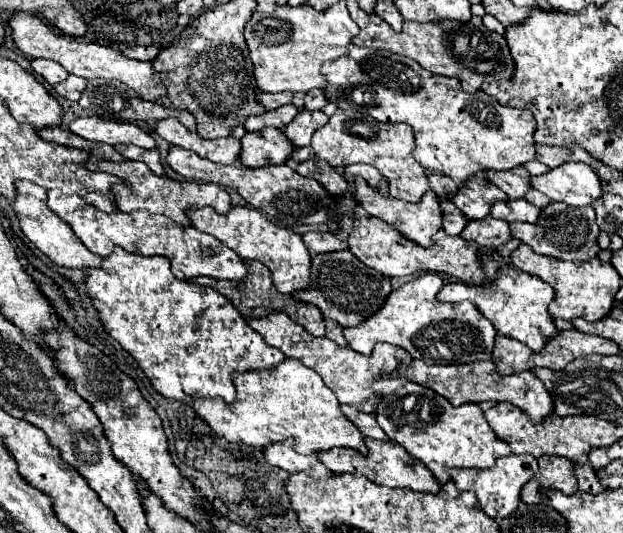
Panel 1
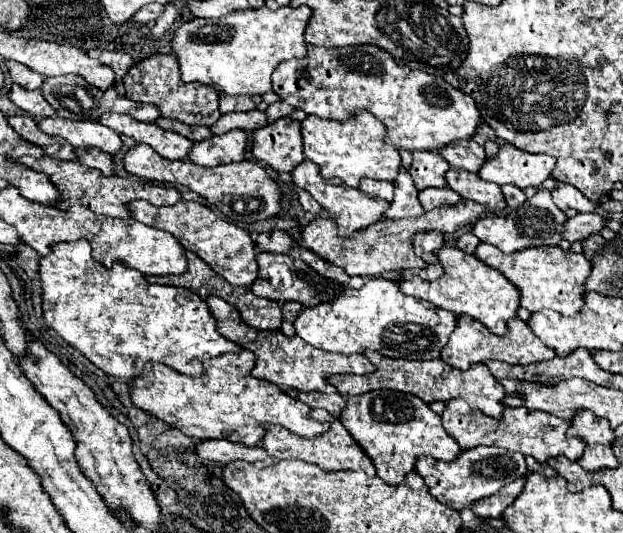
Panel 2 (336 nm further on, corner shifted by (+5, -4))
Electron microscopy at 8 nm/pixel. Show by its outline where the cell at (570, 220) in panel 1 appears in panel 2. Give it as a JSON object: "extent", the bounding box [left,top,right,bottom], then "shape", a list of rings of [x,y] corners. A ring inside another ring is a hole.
{"extent":[472,190,566,254],"shape":[[[540,190],[534,198],[526,200],[522,206],[518,206],[516,210],[512,210],[508,216],[488,216],[488,218],[480,218],[474,228],[472,234],[486,244],[496,246],[498,250],[512,254],[516,250],[524,250],[530,246],[556,246],[562,238],[560,238],[560,230],[564,224],[566,216],[564,212],[552,202],[550,192],[548,190]]]}

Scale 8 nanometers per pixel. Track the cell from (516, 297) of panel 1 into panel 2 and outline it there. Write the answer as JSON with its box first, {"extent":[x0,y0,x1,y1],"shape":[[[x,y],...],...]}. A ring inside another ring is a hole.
{"extent":[400,246,520,334],"shape":[[[442,246],[438,250],[438,262],[444,268],[444,274],[438,280],[422,280],[420,276],[402,276],[400,290],[408,296],[428,300],[438,308],[450,310],[454,314],[466,314],[482,322],[494,334],[506,334],[506,322],[516,316],[520,308],[520,294],[514,284],[510,284],[500,272],[482,264],[476,256],[462,252],[460,248]]]}

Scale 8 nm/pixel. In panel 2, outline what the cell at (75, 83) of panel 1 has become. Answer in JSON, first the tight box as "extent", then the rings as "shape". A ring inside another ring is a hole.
{"extent":[8,84,54,116],"shape":[[[12,84],[12,86],[10,86],[10,92],[8,92],[8,98],[10,98],[20,110],[24,110],[24,112],[28,112],[28,114],[32,114],[32,116],[52,116],[52,114],[54,114],[52,106],[44,100],[44,96],[42,96],[40,90],[28,92],[28,90],[24,90],[22,86]]]}

